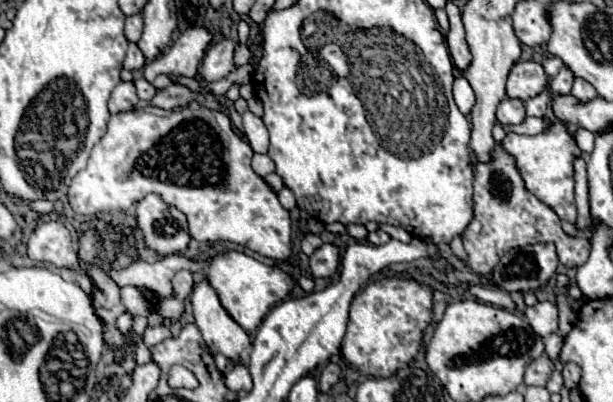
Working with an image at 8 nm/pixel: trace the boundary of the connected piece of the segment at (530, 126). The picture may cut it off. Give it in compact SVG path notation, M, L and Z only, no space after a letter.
M528 117L526 119L526 123L522 123L522 125L518 125L518 127L508 127L510 131L514 131L514 133L522 133L522 135L538 135L538 133L542 133L542 131L546 131L548 127L550 127L550 119L538 119L538 117Z

